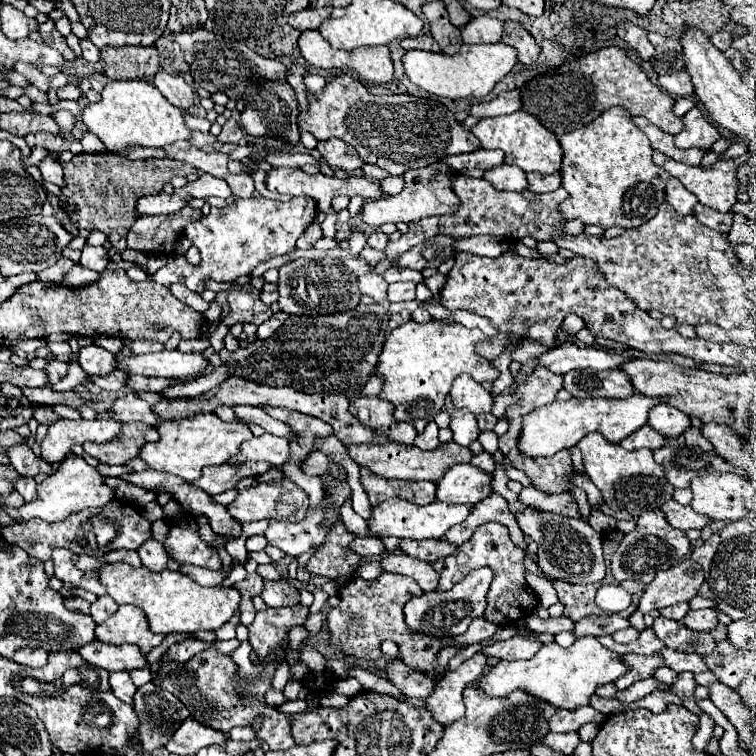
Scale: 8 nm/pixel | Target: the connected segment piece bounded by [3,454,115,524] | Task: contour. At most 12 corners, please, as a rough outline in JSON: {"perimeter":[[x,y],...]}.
{"perimeter":[[67,454],[37,500],[3,510],[15,524],[63,522],[113,500],[103,476]]}

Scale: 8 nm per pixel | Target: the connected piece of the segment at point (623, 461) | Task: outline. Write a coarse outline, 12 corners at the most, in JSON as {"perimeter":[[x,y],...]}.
{"perimeter":[[579,440],[589,480],[637,518],[673,498],[649,448]]}

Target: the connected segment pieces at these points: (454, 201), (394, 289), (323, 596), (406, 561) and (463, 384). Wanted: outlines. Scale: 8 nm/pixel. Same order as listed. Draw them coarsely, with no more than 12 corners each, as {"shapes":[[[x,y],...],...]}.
{"shapes":[[[443,162],[403,174],[397,196],[369,200],[365,224],[451,214],[459,198]],[[415,282],[389,284],[389,302],[415,300]],[[322,588],[313,591],[310,614],[322,609],[329,598]],[[387,554],[383,572],[413,578],[423,592],[435,590],[439,578],[429,562]],[[469,376],[451,386],[455,408],[491,412],[493,396]]]}

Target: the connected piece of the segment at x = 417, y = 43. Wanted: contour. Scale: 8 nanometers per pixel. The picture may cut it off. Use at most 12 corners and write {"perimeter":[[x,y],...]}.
{"perimeter":[[433,36],[401,40],[405,50],[441,52]]}

